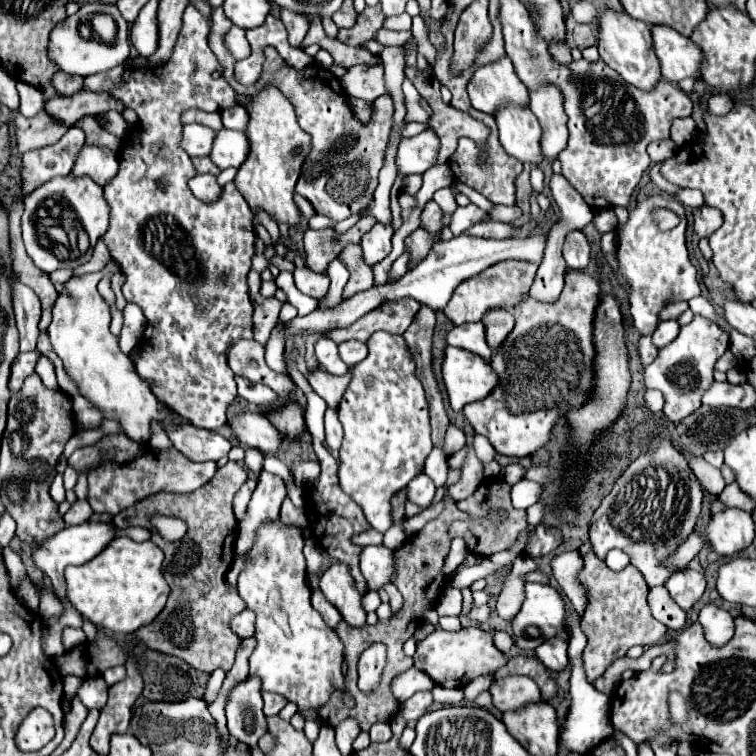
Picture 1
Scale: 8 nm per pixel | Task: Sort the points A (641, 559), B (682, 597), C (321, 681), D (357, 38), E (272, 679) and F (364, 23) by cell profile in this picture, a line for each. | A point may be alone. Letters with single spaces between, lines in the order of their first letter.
A
B
C E
D F

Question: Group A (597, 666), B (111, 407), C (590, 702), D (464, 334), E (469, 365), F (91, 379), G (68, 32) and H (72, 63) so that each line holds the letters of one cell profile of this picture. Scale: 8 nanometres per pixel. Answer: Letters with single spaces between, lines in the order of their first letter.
A
B F
C
D
E
G H

